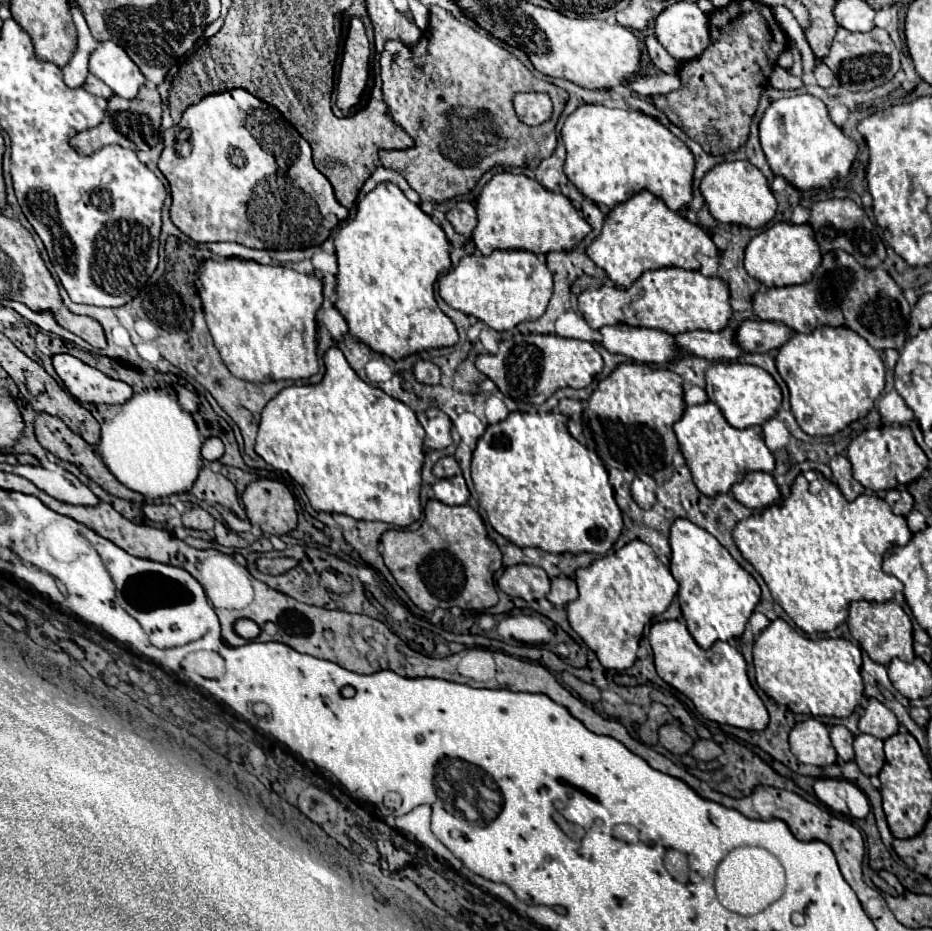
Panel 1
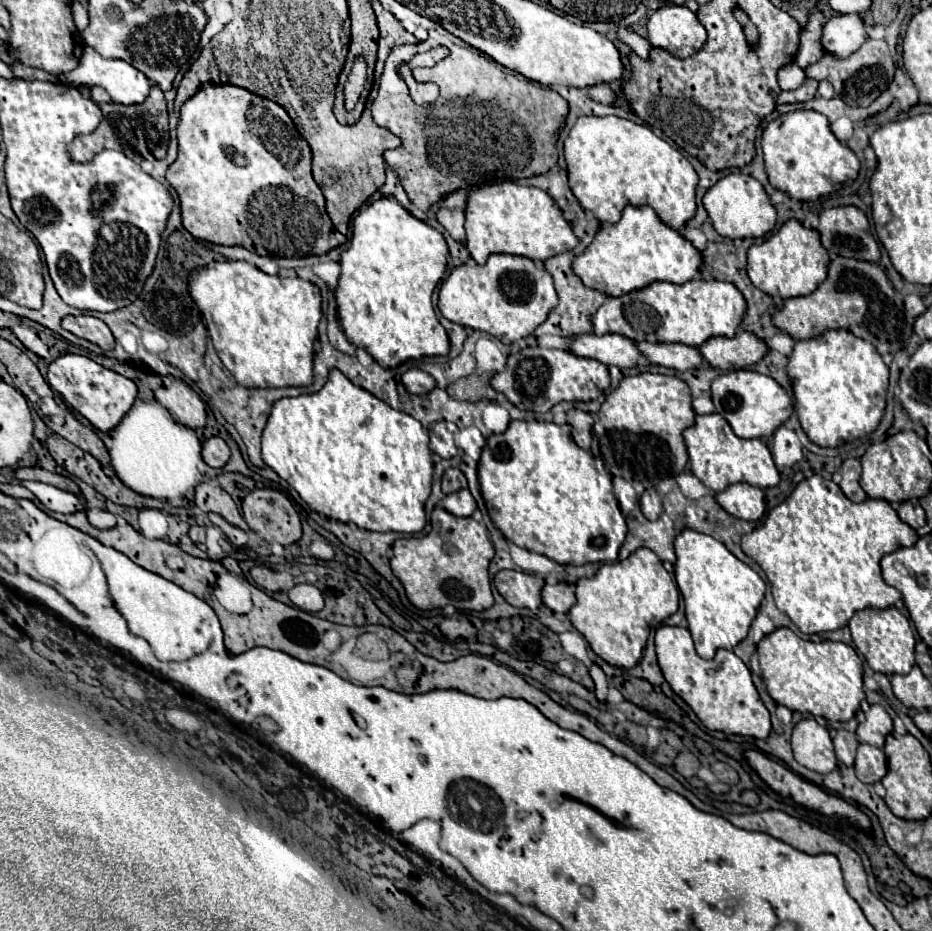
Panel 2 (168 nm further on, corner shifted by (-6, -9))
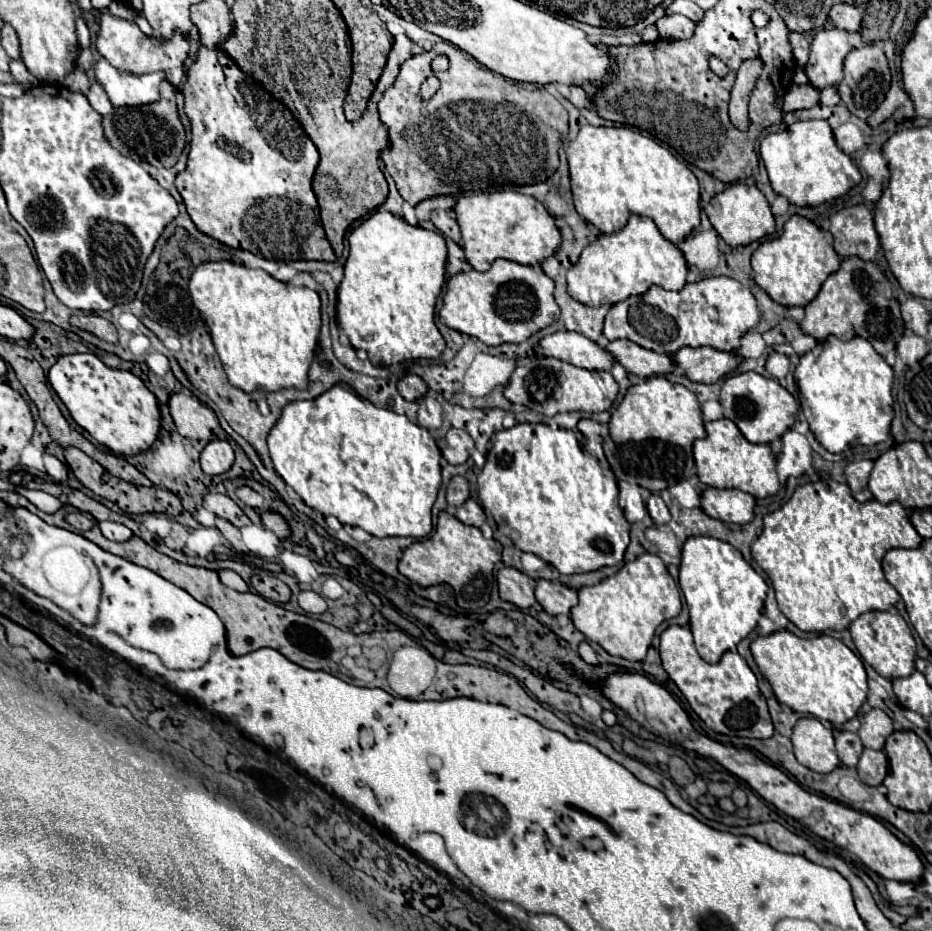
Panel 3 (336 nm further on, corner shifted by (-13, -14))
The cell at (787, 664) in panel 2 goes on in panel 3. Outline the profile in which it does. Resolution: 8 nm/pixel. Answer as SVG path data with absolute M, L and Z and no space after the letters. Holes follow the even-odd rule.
M777 630L769 636L759 636L751 644L751 652L755 656L755 662L761 670L761 674L769 680L777 700L785 706L789 706L795 712L811 714L819 720L831 722L833 726L845 724L847 720L855 718L861 704L867 696L867 672L863 668L863 662L837 638L831 636L815 636L815 638L799 638L791 634L789 630Z

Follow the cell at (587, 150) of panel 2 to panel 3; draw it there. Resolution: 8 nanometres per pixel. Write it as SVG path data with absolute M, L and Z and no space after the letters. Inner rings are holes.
M583 126L577 134L577 138L567 148L567 160L569 160L569 172L571 172L571 192L577 212L595 228L599 228L605 234L613 234L621 230L627 224L629 214L645 214L655 220L661 234L677 244L683 240L693 228L699 226L699 182L695 174L679 162L665 146L661 146L653 136L631 130L629 126Z

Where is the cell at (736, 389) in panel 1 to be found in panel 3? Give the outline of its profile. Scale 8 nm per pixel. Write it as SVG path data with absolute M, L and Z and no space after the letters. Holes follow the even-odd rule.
M743 372L729 376L719 394L719 402L725 410L725 416L737 424L741 434L753 444L771 444L781 434L785 434L797 418L799 404L795 398L773 378L765 378L757 372Z

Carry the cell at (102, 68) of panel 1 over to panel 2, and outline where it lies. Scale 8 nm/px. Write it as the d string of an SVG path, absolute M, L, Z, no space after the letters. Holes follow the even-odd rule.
M92 47L84 49L84 55L82 55L78 67L72 73L66 73L64 77L60 77L60 81L64 85L72 85L72 87L78 87L78 85L88 85L88 87L100 85L100 87L104 87L108 91L108 95L110 95L110 99L114 103L122 103L122 105L142 103L148 97L148 91L150 91L150 81L148 81L148 77L144 73L140 73L136 67L132 67L126 61L104 59Z

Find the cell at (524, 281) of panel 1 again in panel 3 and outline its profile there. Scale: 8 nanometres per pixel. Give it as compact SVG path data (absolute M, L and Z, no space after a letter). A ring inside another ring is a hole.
M495 260L487 272L469 270L469 272L461 272L461 274L455 274L449 278L447 292L443 298L443 308L439 310L439 320L441 320L441 324L445 324L461 334L479 338L487 346L499 346L505 342L521 344L529 336L547 328L549 324L553 324L559 318L559 306L553 298L553 288L555 288L553 280L543 272L543 268L539 264L523 266L523 264L517 264L511 260Z

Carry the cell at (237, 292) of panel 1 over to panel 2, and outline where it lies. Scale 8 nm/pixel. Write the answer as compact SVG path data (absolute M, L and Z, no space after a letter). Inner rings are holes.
M214 261L190 275L188 289L206 319L220 361L242 387L308 387L312 383L312 343L322 317L322 297L316 285L304 279L266 275L246 261Z

